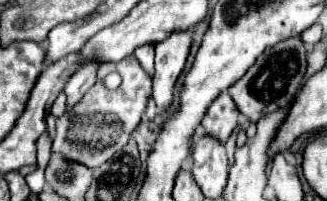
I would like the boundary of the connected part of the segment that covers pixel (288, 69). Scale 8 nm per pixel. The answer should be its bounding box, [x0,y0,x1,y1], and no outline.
[229,37,307,123]

